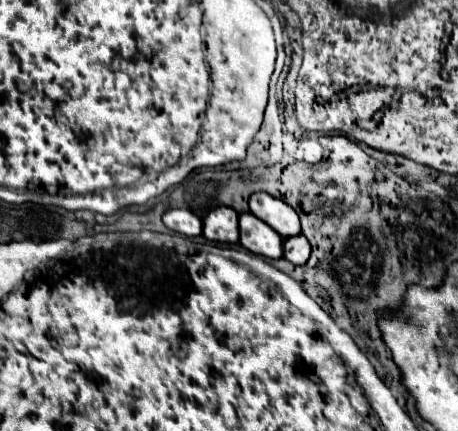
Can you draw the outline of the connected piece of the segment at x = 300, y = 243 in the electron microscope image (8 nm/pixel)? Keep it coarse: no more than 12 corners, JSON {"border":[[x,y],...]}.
{"border":[[304,235],[284,239],[284,259],[304,265],[310,243]]}

